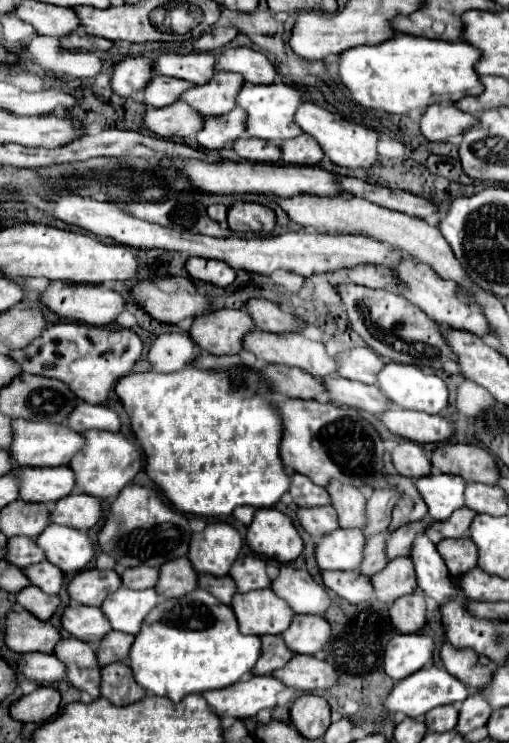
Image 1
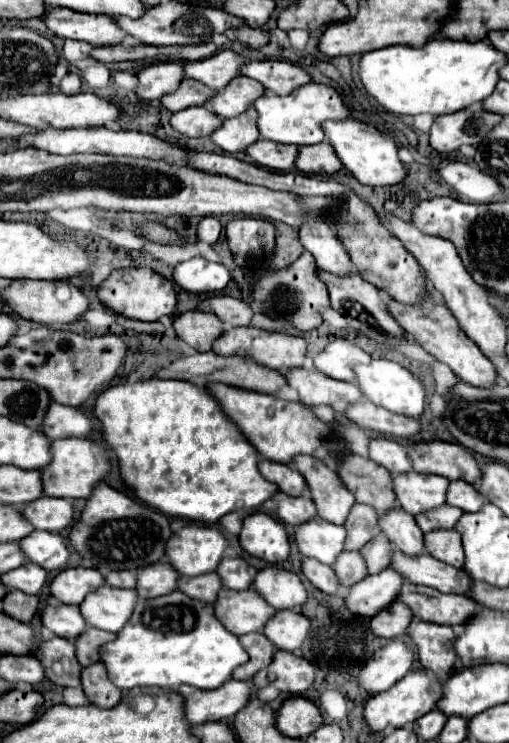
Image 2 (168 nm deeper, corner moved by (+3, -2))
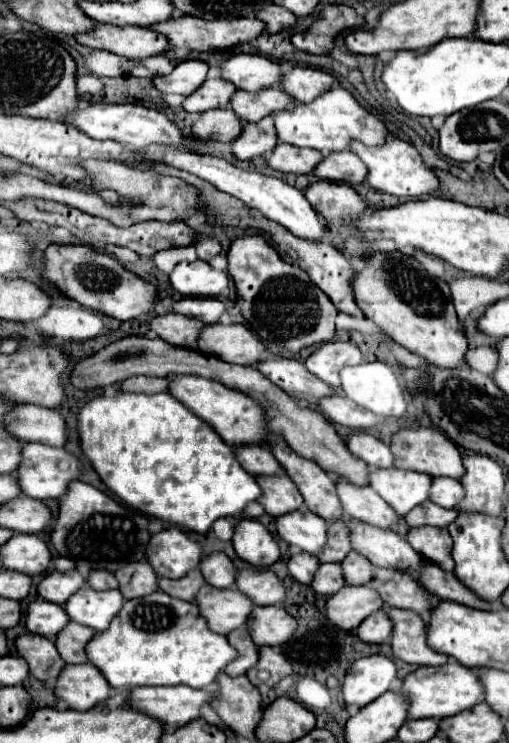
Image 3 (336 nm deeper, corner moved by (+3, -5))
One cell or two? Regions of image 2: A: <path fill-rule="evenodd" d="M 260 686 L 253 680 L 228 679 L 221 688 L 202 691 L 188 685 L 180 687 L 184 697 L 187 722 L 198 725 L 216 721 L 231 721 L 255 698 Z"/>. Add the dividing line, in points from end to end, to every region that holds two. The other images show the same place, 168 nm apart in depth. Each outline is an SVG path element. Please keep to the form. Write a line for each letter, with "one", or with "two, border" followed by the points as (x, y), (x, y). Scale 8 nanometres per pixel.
A: one

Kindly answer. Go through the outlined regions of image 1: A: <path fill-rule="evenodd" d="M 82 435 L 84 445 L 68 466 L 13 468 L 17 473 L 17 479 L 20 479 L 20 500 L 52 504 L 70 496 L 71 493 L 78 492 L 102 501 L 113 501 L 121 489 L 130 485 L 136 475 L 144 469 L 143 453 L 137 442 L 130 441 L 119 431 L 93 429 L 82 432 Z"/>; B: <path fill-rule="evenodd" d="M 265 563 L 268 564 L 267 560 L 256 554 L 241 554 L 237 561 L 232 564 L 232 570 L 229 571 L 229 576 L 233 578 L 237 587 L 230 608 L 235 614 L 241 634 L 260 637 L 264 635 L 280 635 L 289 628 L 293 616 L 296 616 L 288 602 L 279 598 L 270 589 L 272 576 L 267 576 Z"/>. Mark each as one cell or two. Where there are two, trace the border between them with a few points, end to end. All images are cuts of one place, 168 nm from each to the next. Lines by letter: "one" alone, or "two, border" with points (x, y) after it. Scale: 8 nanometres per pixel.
A: two, border (68, 464), (68, 467), (75, 476), (76, 491)
B: two, border (269, 589), (260, 588), (248, 592), (236, 592)

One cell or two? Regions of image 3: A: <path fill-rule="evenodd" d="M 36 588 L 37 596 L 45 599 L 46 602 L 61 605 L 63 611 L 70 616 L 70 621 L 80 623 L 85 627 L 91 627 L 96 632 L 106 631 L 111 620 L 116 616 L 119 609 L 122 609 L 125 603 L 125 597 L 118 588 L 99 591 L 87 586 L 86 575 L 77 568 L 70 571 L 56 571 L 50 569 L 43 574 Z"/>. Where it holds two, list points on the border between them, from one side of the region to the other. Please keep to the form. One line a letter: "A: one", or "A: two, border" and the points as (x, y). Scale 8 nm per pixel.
A: two, border (86, 586), (84, 585), (76, 590), (61, 605)

